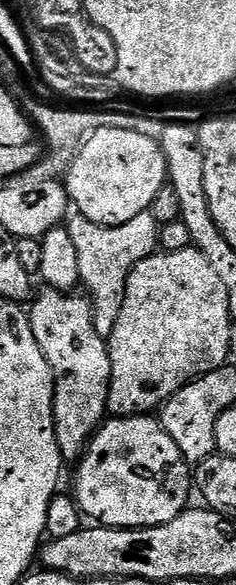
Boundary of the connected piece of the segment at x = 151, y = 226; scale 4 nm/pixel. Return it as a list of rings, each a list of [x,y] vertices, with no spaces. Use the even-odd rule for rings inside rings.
[[[75,213],[66,220],[65,226],[73,245],[77,248],[79,281],[91,300],[93,325],[102,339],[110,339],[117,319],[121,317],[121,305],[125,301],[125,285],[129,273],[142,259],[156,254],[161,230],[151,214],[141,214],[120,227],[98,227],[82,215]]]

